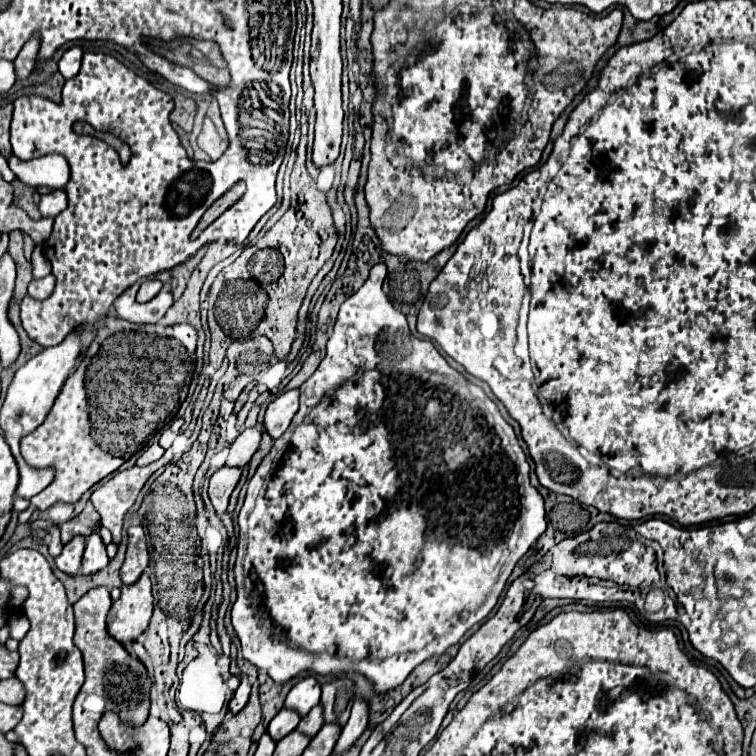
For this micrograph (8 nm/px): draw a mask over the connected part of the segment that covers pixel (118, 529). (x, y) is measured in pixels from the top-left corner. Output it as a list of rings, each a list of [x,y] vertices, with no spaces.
[[[166,450],[160,460],[152,462],[148,466],[142,466],[142,468],[132,466],[128,470],[112,474],[112,478],[108,478],[102,486],[98,486],[92,492],[90,500],[102,518],[102,526],[112,532],[112,538],[116,544],[120,542],[120,534],[122,534],[122,520],[124,520],[126,512],[130,510],[130,506],[134,504],[144,482],[158,468],[170,464],[170,460],[172,460],[172,450]]]

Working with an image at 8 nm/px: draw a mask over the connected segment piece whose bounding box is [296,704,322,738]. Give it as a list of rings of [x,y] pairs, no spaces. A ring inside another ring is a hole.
[[[320,704],[316,706],[316,708],[312,708],[302,720],[300,720],[300,724],[298,724],[298,732],[304,732],[306,736],[316,736],[318,734],[318,730],[322,728],[322,708],[320,708]]]

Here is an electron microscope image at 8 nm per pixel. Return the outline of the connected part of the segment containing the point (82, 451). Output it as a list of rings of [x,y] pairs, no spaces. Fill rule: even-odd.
[[[74,372],[64,382],[44,424],[24,436],[24,440],[20,442],[20,450],[28,466],[54,470],[52,484],[30,498],[30,502],[38,510],[46,510],[56,502],[80,500],[80,496],[88,488],[120,468],[120,460],[116,460],[116,456],[108,456],[108,452],[100,452],[100,448],[92,444],[92,436],[88,436],[88,392],[84,388],[84,372]]]

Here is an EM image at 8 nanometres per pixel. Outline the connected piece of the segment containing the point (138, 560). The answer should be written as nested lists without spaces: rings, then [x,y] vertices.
[[[130,526],[128,528],[128,548],[126,558],[120,568],[120,576],[124,584],[132,584],[140,578],[140,574],[148,566],[148,546],[142,526]]]

